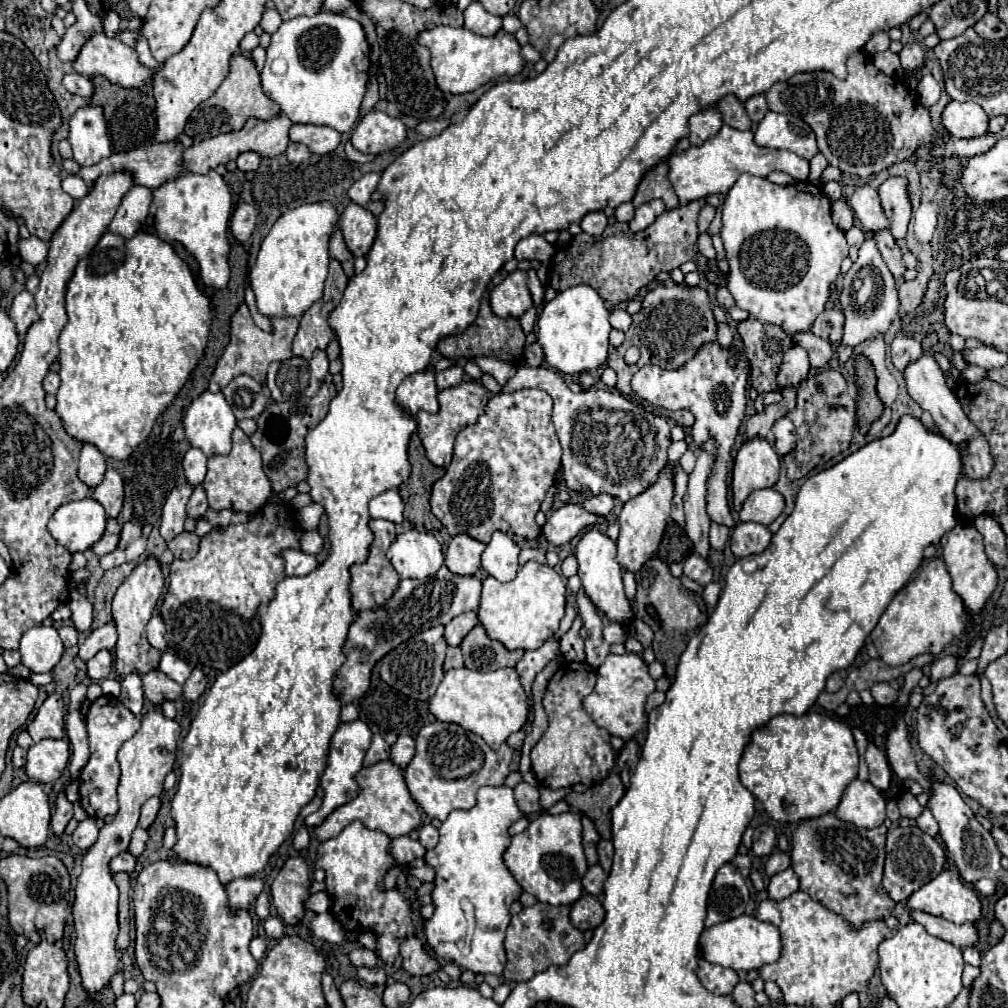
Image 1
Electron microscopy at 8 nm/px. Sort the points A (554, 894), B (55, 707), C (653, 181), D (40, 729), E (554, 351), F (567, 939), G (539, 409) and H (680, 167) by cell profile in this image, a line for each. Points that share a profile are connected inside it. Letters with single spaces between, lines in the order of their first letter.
A
B D
C
E
F
G
H

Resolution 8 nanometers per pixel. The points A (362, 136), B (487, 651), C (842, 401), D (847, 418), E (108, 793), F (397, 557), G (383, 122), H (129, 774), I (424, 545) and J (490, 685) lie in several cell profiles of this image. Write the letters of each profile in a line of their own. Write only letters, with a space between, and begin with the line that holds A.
A G
B
C D
E
F I
H
J

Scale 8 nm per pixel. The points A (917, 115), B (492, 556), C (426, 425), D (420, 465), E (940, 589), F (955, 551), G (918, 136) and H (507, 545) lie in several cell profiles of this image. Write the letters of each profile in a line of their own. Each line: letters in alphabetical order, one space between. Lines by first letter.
A G
B H
C
D
E
F

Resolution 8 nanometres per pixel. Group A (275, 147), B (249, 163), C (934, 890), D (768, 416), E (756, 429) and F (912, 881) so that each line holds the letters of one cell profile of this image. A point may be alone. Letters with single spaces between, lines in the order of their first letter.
A
B
C
D E
F

